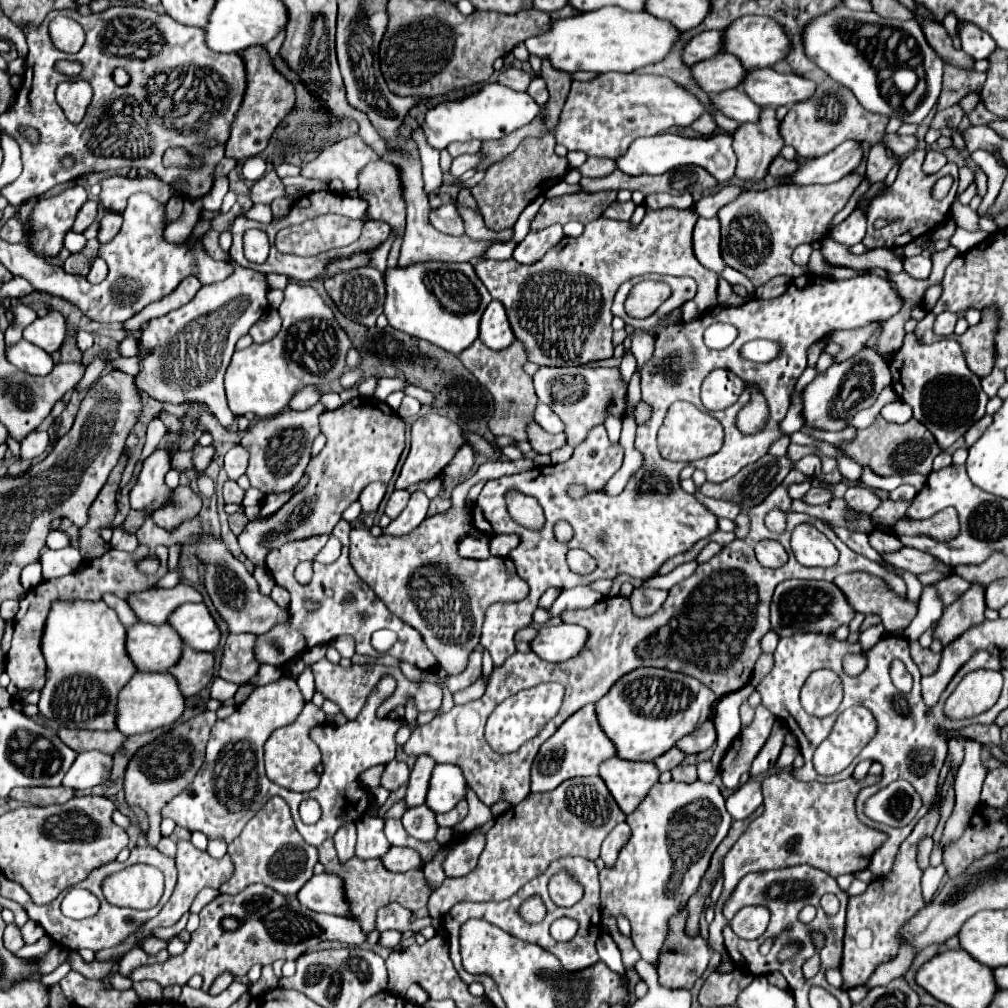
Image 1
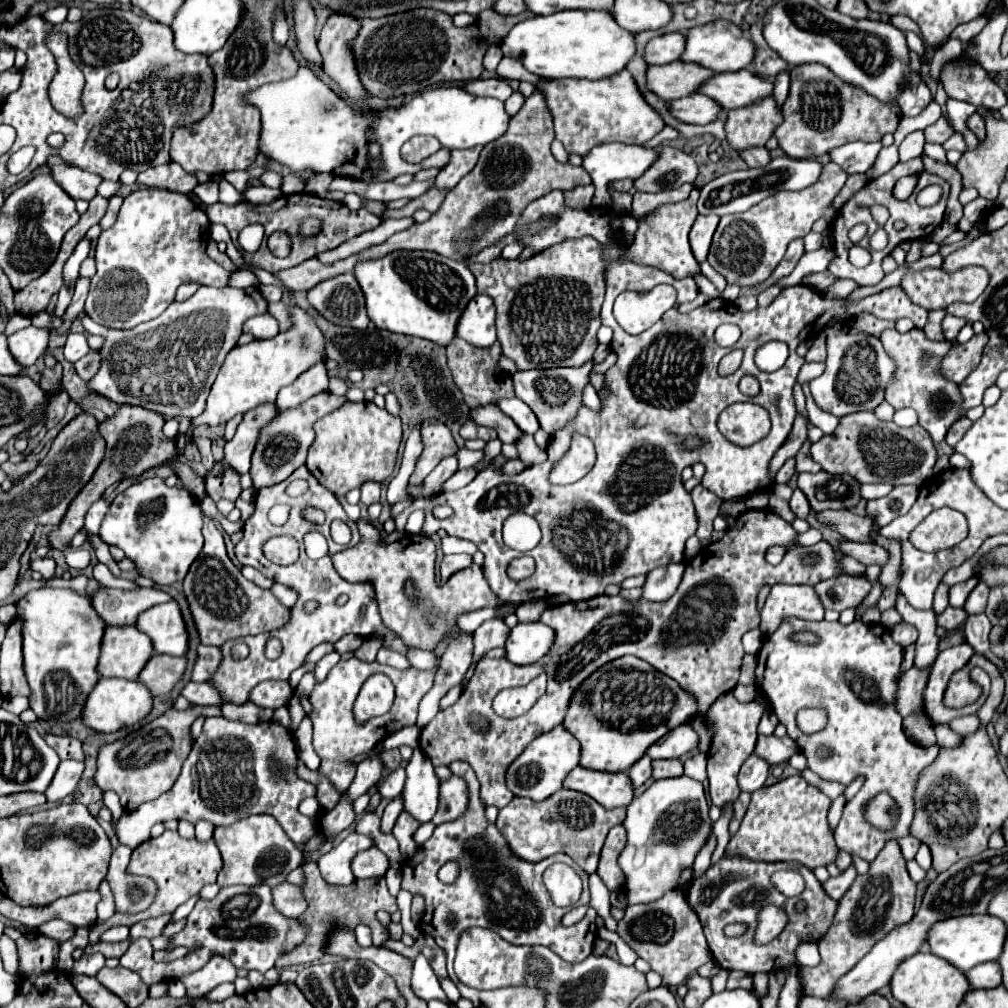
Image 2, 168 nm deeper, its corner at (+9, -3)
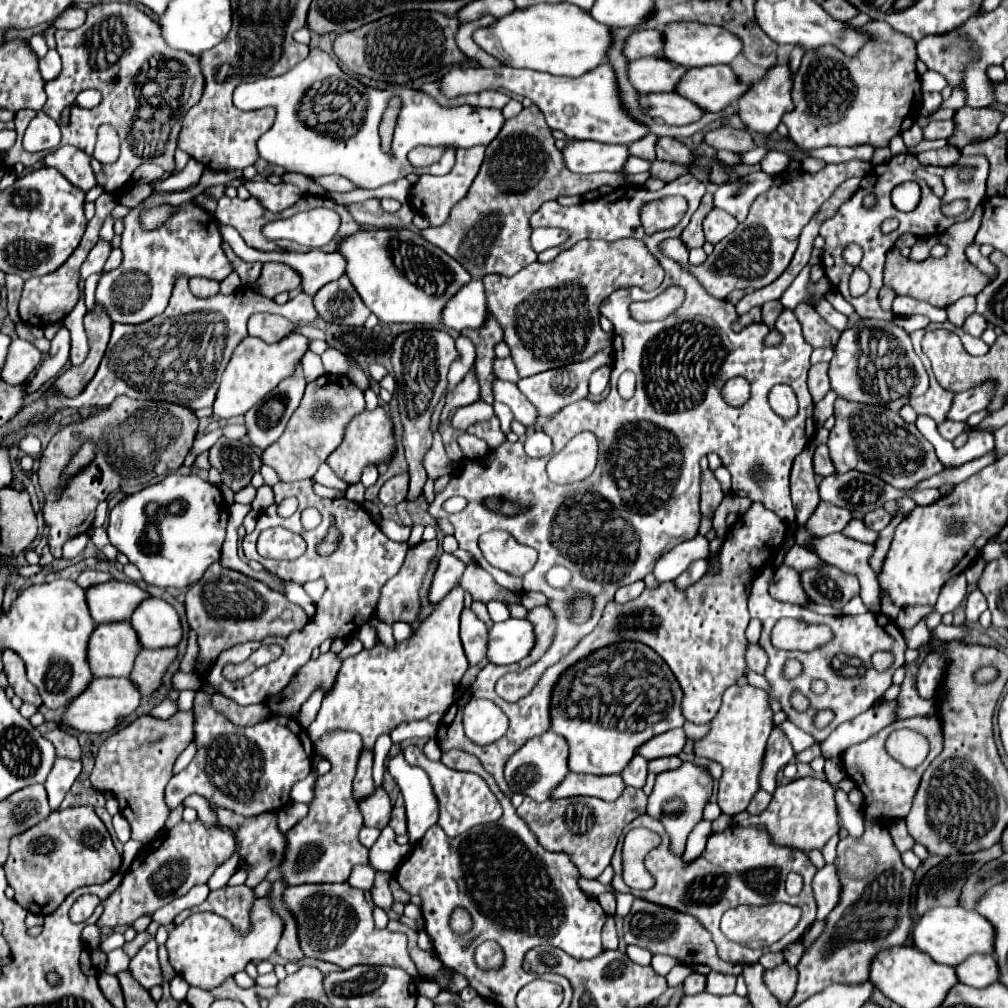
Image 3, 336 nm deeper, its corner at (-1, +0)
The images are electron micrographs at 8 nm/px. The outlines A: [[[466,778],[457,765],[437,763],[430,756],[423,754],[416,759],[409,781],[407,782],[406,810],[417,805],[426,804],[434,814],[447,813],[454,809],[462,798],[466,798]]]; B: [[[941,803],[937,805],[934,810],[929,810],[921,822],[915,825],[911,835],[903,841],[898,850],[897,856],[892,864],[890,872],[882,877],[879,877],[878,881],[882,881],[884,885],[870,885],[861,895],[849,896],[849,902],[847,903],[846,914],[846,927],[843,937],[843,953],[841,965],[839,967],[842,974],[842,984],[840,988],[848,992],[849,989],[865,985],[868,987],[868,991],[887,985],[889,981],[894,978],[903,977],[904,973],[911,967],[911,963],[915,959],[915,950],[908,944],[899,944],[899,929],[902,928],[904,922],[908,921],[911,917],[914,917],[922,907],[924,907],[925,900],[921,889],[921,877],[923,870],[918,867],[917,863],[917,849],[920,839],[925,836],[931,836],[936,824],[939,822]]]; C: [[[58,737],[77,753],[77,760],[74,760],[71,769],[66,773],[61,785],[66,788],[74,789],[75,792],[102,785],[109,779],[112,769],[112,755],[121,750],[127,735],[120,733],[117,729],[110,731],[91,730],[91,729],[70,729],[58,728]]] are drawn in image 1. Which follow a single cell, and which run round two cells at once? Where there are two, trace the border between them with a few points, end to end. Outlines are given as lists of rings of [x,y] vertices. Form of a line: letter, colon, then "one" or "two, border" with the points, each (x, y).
A: two, border (436, 764), (429, 776), (424, 799), (425, 803)
B: two, border (900, 945), (897, 955), (886, 962), (882, 962), (869, 976), (865, 984)
C: two, border (77, 754), (85, 750), (96, 749), (106, 752), (111, 756)

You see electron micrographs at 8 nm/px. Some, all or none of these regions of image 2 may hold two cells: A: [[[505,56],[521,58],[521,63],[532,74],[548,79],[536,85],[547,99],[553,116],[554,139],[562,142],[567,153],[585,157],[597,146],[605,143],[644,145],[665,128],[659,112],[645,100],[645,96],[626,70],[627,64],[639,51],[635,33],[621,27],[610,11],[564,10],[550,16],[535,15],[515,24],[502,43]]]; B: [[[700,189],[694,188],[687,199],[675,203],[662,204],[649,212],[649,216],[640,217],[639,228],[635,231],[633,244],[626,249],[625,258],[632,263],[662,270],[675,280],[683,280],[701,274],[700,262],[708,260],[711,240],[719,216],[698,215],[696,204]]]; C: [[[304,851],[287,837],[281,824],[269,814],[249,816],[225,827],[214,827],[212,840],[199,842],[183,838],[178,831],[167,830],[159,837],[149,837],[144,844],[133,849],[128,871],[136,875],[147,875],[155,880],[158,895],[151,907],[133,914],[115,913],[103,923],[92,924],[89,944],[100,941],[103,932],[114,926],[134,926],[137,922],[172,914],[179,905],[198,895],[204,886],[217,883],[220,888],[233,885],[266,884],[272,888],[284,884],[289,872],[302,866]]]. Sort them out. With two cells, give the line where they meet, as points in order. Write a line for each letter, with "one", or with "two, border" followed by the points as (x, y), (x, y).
A: two, border (625, 70), (619, 71), (608, 78), (564, 77), (548, 81)
B: two, border (697, 214), (687, 239), (692, 256), (698, 263)
C: two, border (213, 839), (222, 860), (216, 882)

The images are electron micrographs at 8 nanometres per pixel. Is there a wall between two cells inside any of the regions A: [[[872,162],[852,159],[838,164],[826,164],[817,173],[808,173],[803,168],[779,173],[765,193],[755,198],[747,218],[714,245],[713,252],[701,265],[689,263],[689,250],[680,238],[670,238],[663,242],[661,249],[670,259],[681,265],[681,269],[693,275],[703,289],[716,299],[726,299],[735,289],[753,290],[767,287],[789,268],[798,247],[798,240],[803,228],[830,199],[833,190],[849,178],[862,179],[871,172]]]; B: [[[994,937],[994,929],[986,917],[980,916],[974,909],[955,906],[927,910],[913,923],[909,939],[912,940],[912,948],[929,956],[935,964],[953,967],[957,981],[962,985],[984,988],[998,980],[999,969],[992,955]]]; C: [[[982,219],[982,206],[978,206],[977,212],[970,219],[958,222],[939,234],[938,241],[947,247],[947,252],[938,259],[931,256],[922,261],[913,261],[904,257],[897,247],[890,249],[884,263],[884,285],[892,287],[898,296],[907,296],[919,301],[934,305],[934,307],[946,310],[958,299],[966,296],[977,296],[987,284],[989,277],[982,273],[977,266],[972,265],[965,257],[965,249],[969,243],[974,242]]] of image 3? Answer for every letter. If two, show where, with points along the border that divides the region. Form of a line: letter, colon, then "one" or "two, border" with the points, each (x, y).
A: one
B: two, border (991, 954), (975, 952), (967, 956), (954, 968)
C: one

